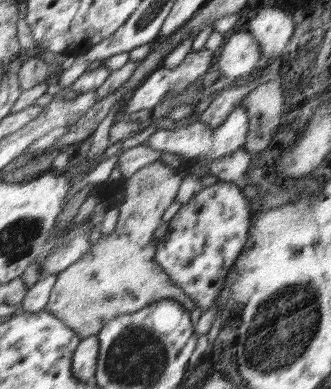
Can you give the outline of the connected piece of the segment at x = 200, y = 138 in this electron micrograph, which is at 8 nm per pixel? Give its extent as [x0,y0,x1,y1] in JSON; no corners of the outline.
[146,106,248,165]

